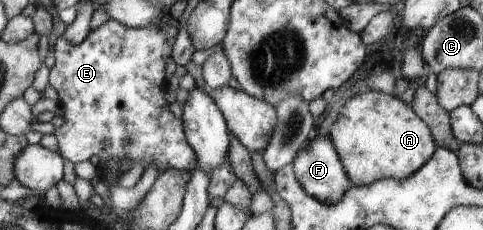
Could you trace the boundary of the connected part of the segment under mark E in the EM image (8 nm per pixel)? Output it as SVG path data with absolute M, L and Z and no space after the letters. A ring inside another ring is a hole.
M163 16L163 24L161 24L161 26L147 26L147 28L131 28L109 19L103 26L99 26L97 30L89 32L87 38L85 38L81 44L77 44L77 46L70 44L61 37L57 39L54 46L55 66L51 68L49 84L57 91L59 95L58 100L64 109L63 120L65 120L65 123L61 128L57 128L54 133L55 138L59 141L59 153L63 158L67 158L68 161L72 161L73 163L79 163L80 161L89 161L92 156L97 156L99 158L99 167L101 167L103 171L118 175L118 178L127 171L108 169L106 164L108 161L128 160L130 161L130 168L133 168L134 164L139 164L142 165L144 170L148 169L149 165L153 163L158 167L158 172L160 173L165 172L165 170L171 170L171 168L175 168L175 170L189 170L189 172L192 172L196 168L198 161L197 152L190 146L189 137L186 135L186 132L183 132L185 126L181 126L181 120L175 118L175 114L171 114L169 104L167 104L167 100L165 100L165 96L163 96L165 64L167 64L167 58L172 56L172 47L174 46L177 32L179 32L179 21L170 16Z

